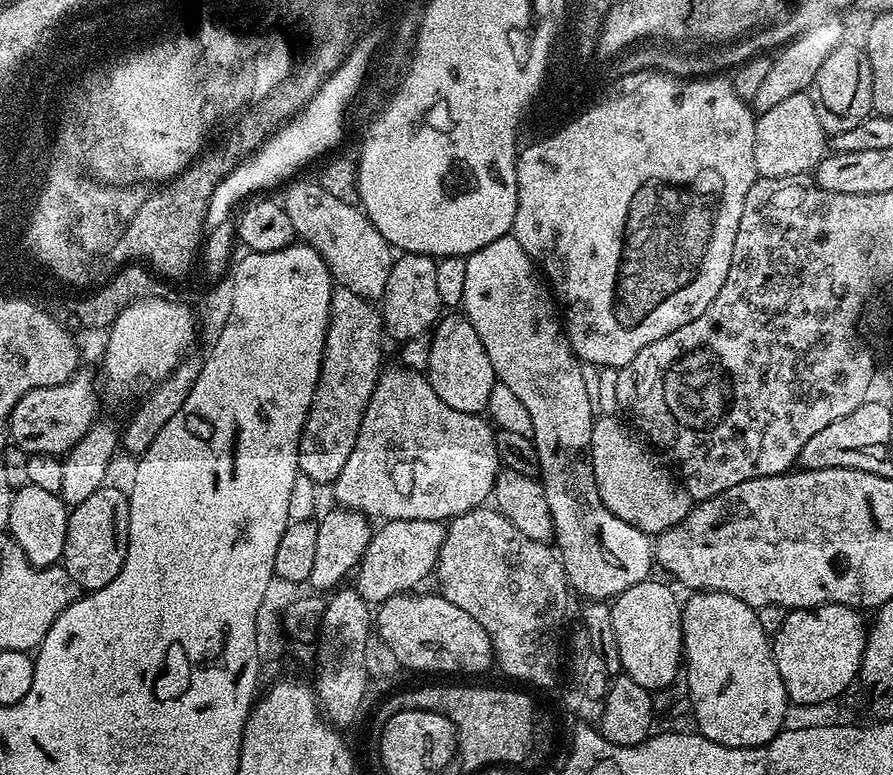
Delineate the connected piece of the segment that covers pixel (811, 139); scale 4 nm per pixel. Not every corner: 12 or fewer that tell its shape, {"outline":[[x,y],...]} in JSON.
{"outline":[[790,96],[755,117],[752,167],[796,178],[826,136],[813,101]]}

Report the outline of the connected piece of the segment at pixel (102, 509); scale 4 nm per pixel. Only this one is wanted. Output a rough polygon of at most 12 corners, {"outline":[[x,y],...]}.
{"outline":[[105,486],[69,511],[62,567],[104,588],[128,553],[129,493]]}

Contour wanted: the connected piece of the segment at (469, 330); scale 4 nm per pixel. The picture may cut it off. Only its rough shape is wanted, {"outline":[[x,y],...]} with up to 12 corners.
{"outline":[[463,315],[434,328],[438,391],[483,413],[497,391],[485,337]]}

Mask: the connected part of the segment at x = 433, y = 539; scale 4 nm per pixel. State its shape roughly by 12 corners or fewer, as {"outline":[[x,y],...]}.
{"outline":[[385,521],[357,567],[369,604],[433,573],[447,527]]}

